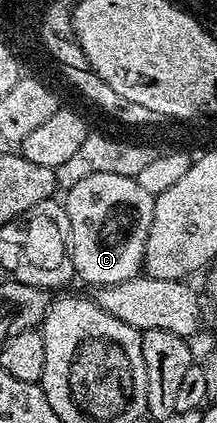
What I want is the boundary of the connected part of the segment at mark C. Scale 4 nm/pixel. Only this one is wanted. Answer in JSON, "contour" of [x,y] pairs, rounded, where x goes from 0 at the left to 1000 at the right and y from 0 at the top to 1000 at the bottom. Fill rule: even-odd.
{"contour":[[[401,414],[290,466],[318,520],[327,626],[410,678],[525,674],[636,652],[668,615],[668,567],[696,546],[710,459],[659,452],[627,418]]]}

